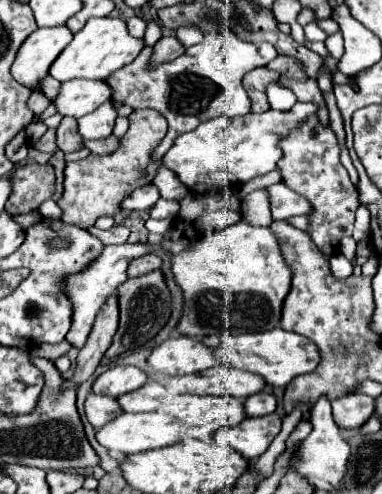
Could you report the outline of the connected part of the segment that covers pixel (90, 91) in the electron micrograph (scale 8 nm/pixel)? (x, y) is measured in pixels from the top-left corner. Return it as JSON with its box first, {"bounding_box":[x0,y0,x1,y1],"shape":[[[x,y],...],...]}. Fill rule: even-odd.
{"bounding_box":[55,80,113,118],"shape":[[[69,80],[61,84],[55,104],[59,114],[81,118],[109,100],[113,100],[113,88],[105,80]]]}

